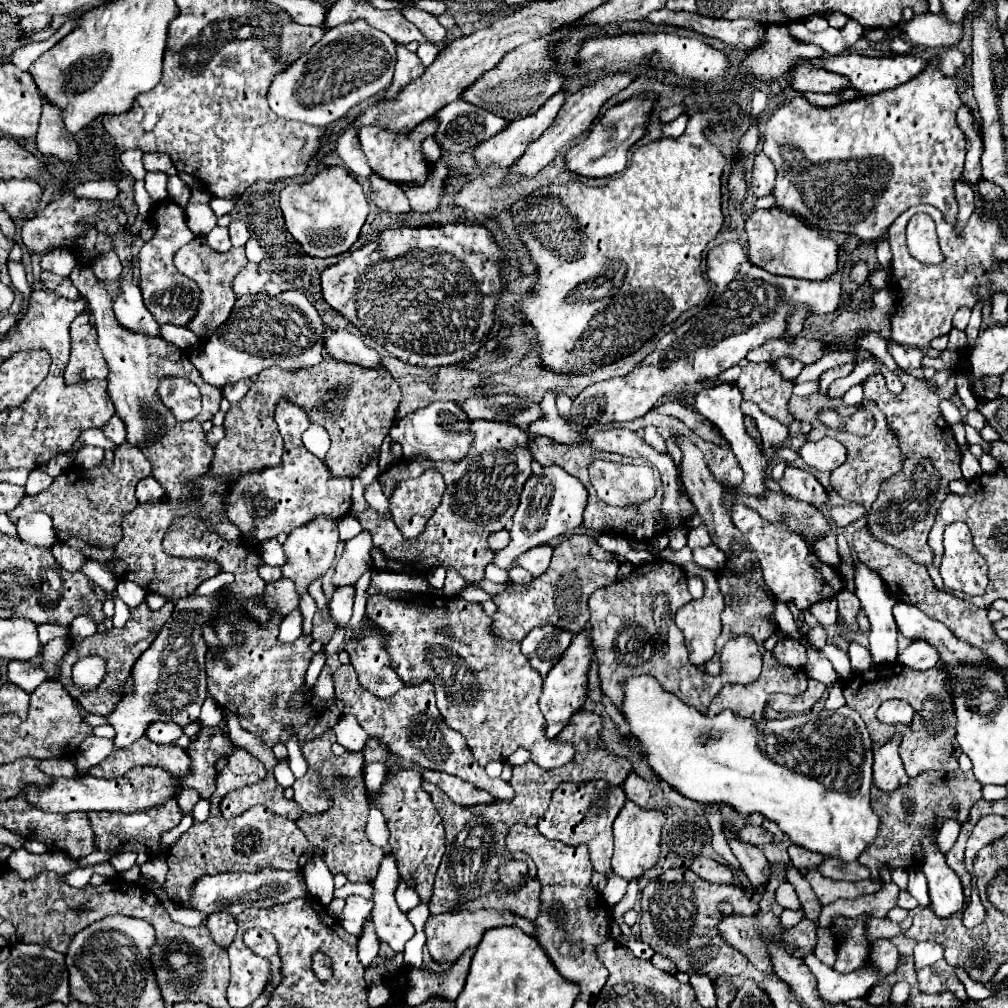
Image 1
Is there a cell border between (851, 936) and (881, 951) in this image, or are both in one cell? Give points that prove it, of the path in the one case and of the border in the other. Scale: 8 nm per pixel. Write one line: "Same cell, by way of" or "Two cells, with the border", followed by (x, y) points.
Two cells, with the border (833, 967), (833, 971), (838, 971), (839, 973), (848, 973), (862, 968), (868, 961), (871, 943)

